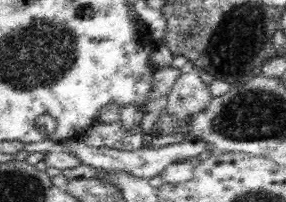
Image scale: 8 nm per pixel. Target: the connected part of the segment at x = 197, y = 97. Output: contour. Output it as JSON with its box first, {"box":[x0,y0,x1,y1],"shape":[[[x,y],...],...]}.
{"box":[166,67,212,119],"shape":[[[188,67],[172,85],[166,110],[179,119],[186,119],[206,109],[212,99],[210,89],[203,83],[199,71]]]}

